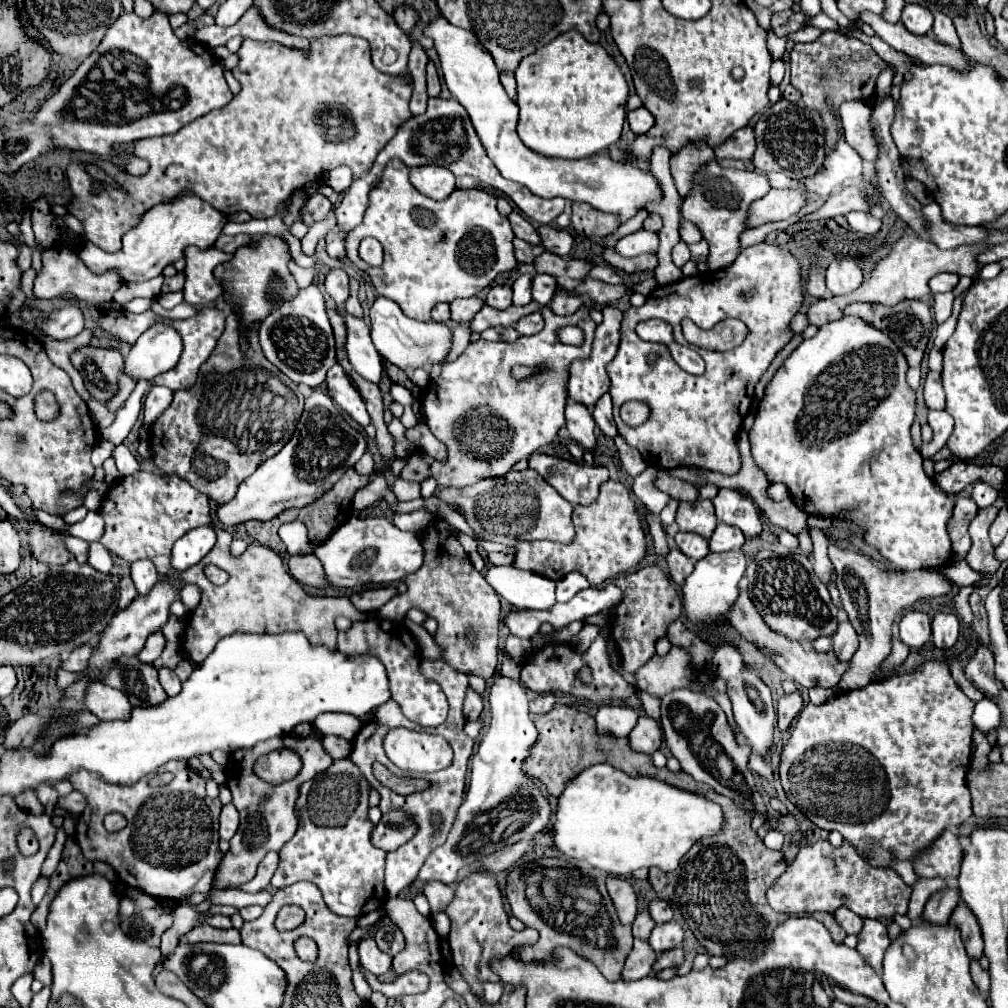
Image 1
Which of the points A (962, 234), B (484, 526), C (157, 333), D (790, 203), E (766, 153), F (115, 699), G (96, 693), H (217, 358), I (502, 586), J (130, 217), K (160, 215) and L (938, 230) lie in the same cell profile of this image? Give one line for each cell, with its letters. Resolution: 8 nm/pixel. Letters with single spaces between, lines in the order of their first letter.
A L
B
C
D
E
F G
H
I
J
K

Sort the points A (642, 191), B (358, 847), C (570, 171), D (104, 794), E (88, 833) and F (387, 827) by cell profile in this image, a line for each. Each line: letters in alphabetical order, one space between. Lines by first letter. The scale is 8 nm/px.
A C
B
D E
F

